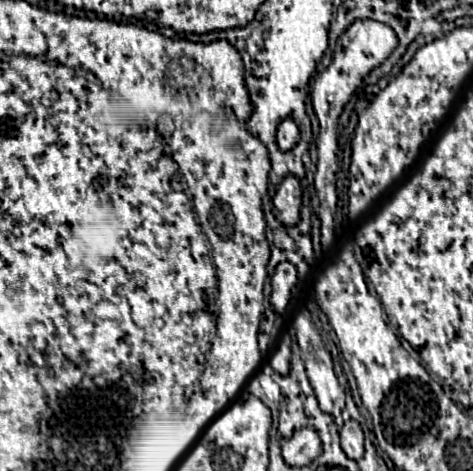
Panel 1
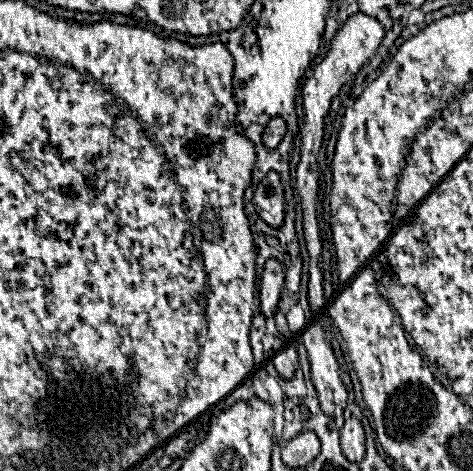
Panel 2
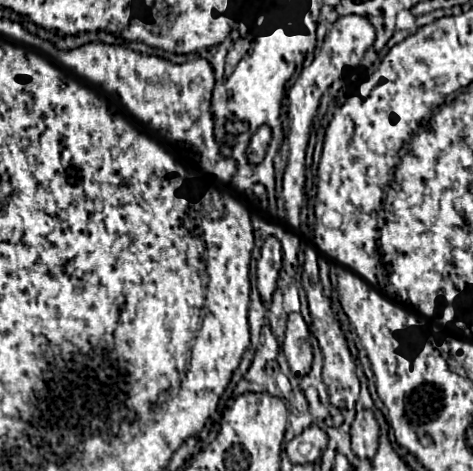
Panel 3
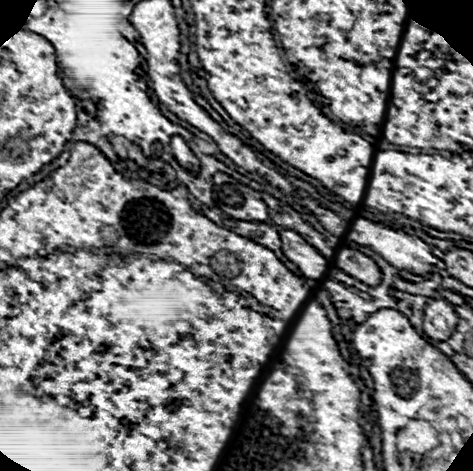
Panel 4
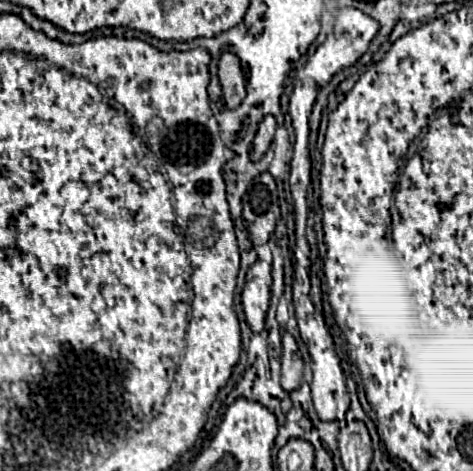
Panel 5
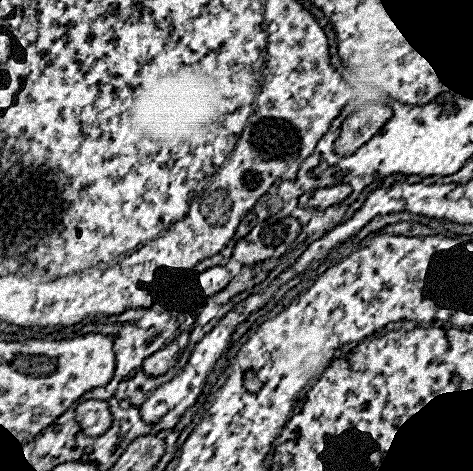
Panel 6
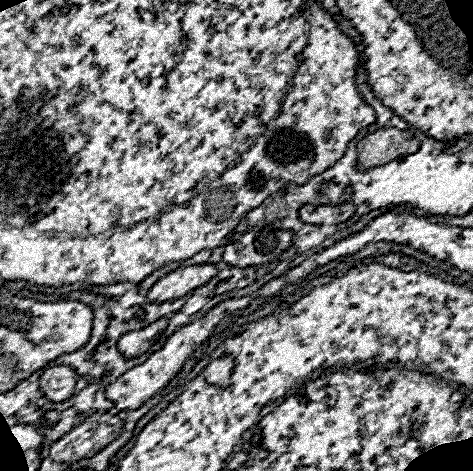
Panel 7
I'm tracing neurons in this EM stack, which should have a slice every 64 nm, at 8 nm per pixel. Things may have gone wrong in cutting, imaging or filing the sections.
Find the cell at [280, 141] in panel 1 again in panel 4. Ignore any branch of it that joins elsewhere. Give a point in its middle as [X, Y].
[183, 154]

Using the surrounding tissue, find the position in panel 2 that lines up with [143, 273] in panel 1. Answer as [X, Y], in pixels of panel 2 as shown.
[138, 272]

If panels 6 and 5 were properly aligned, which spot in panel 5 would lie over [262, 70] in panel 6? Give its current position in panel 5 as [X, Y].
[121, 115]

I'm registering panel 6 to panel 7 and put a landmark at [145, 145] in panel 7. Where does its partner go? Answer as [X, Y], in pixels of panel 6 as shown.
[129, 165]

